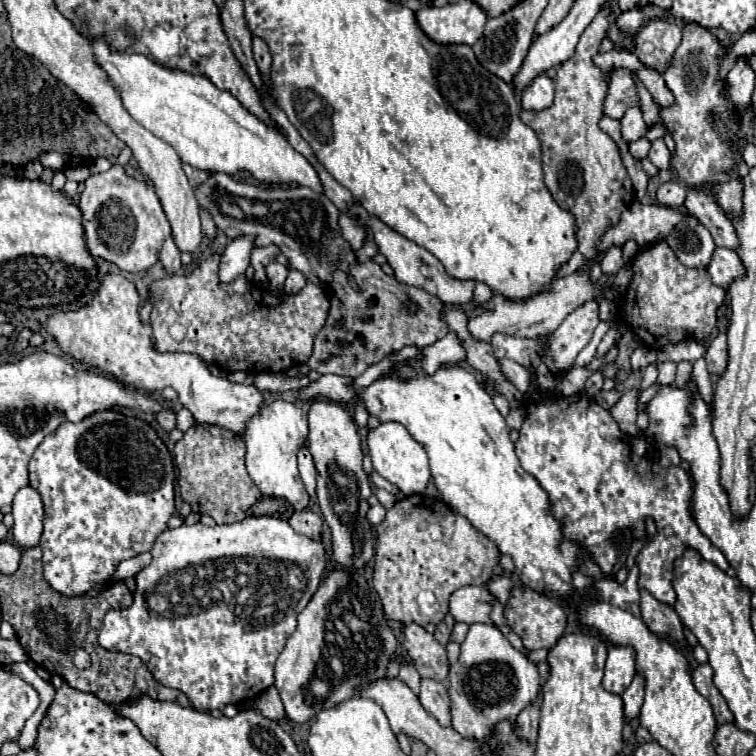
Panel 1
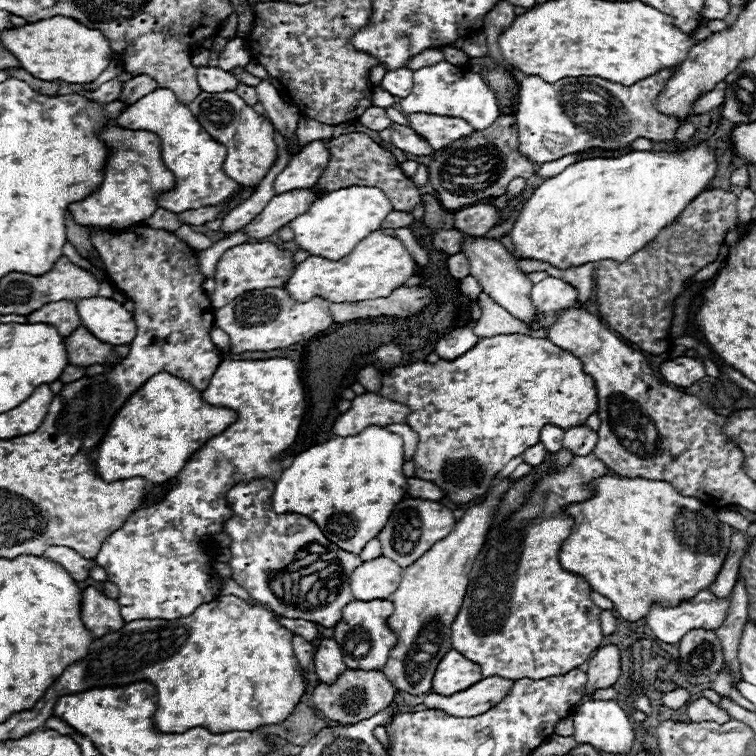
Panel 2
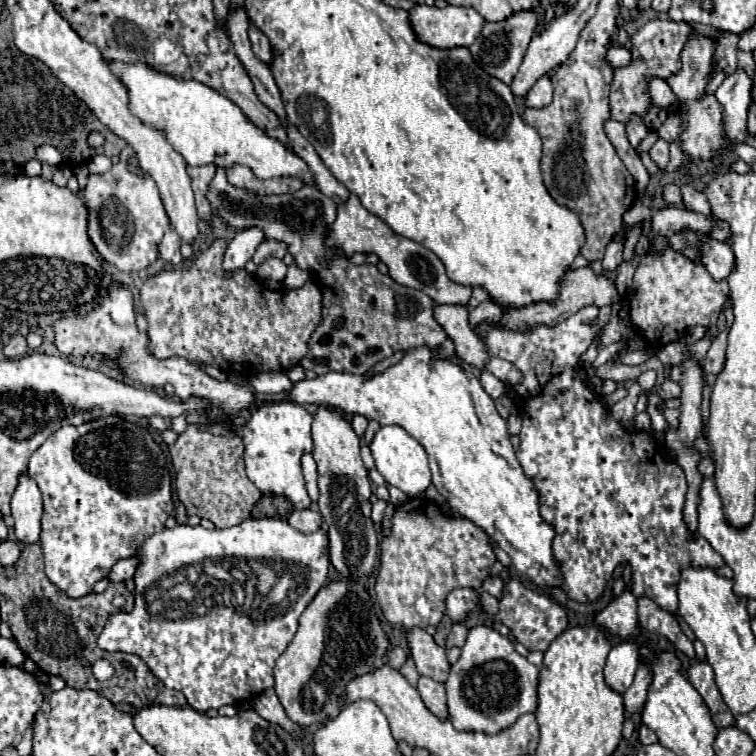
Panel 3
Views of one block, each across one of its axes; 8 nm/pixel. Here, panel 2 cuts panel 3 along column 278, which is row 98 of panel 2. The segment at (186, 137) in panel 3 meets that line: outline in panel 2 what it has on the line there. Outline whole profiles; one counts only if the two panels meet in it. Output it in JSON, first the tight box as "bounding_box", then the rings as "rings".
{"bounding_box":[118,88,240,212],"rings":[[[158,88],[138,102],[130,104],[118,118],[118,126],[130,130],[148,130],[160,136],[162,140],[162,160],[166,168],[176,178],[176,188],[158,198],[158,204],[170,212],[196,210],[202,206],[216,206],[222,200],[228,200],[240,188],[238,182],[228,178],[222,172],[222,164],[226,160],[226,146],[218,144],[206,130],[202,132],[200,122],[194,118],[188,106],[180,104],[172,90]]]}

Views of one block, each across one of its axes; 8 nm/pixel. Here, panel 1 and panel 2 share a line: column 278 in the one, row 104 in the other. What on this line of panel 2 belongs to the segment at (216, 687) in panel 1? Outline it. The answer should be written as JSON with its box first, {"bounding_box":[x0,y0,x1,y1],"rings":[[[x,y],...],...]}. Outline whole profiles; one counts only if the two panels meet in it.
{"bounding_box":[516,66,678,164],"rings":[[[678,66],[662,70],[662,74],[644,78],[634,86],[618,86],[604,78],[562,78],[550,84],[538,76],[524,76],[520,82],[516,112],[520,138],[518,150],[522,150],[532,162],[544,164],[588,148],[620,150],[638,136],[656,142],[672,140],[678,120],[658,114],[654,104],[666,78],[676,70]]]}

